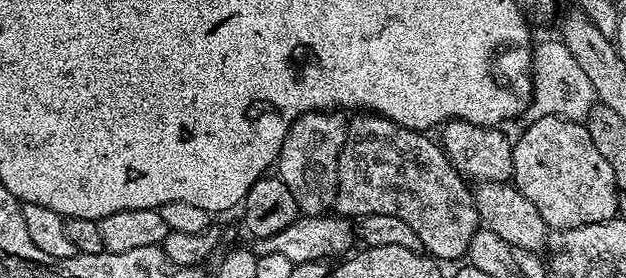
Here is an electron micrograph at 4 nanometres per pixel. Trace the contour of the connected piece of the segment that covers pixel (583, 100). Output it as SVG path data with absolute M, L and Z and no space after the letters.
M561 40L542 42L532 50L532 93L530 107L526 109L524 118L527 123L540 120L544 116L567 118L573 122L585 123L590 109L596 105L594 89L588 76L576 64L572 52Z

